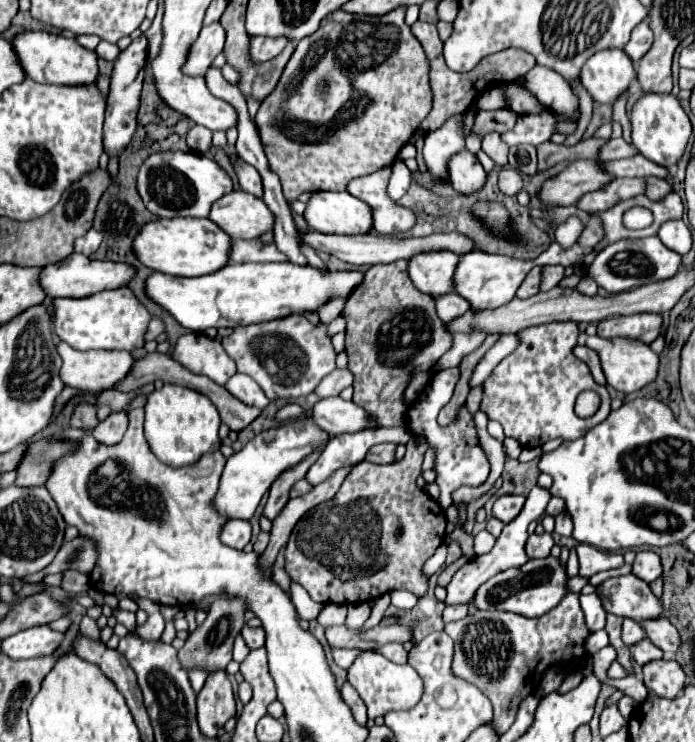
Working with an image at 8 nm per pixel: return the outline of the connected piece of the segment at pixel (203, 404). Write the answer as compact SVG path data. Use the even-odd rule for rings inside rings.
M164 384L160 390L148 394L148 402L144 406L146 422L144 434L152 448L152 452L170 466L188 466L194 464L202 454L218 450L220 438L220 416L212 400L192 388L178 384Z

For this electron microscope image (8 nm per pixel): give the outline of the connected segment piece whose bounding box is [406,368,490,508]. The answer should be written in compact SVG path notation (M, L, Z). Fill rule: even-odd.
M446 368L440 370L424 388L424 392L418 396L418 400L414 402L412 408L408 408L406 414L406 424L410 426L412 434L416 436L424 436L428 440L428 444L432 448L436 448L436 466L434 470L438 472L436 484L440 486L440 506L448 508L452 504L452 490L456 490L458 486L480 486L486 482L488 474L490 474L490 464L486 454L480 448L478 436L476 436L476 426L474 426L474 416L462 408L458 412L458 420L450 426L440 426L436 422L436 416L440 412L440 408L450 400L452 392L454 392L454 384L458 380L458 370L456 368Z

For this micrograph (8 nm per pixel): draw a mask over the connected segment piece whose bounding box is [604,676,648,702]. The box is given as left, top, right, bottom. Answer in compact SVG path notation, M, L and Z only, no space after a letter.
M626 676L626 678L620 678L620 680L610 680L606 678L604 682L608 682L610 686L616 686L618 690L622 690L624 694L632 696L636 702L644 702L644 698L648 696L648 690L644 686L644 682L636 676Z

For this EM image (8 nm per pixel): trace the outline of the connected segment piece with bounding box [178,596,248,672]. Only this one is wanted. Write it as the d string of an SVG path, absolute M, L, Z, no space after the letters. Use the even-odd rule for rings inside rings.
M220 596L212 602L208 618L202 626L198 626L186 640L184 648L178 652L178 658L182 662L182 666L186 670L192 670L196 666L204 666L208 672L214 670L224 670L228 666L228 662L232 660L232 646L234 646L234 638L240 634L240 630L244 628L244 614L246 614L246 606L244 602L240 602L240 598L228 598L228 596Z

